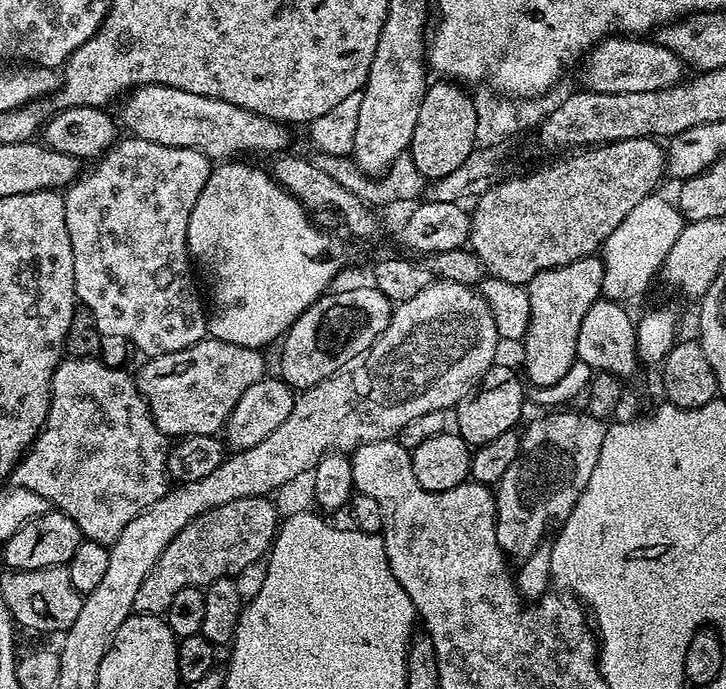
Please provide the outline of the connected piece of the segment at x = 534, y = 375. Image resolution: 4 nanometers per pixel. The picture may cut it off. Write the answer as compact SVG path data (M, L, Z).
M593 254L566 266L542 270L528 281L526 287L530 298L530 326L522 341L522 372L529 381L533 380L533 385L558 382L558 378L564 377L566 370L570 370L576 361L578 330L582 326L582 318L586 318L586 310L590 310L590 306L594 306L594 302L602 296L603 266L601 257Z

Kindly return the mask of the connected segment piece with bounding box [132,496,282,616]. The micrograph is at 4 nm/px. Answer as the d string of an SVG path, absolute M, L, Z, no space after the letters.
M251 496L250 498L238 498L234 502L226 502L226 506L211 508L204 512L196 520L189 522L182 531L175 536L162 550L158 562L154 562L154 570L146 574L146 582L142 582L138 594L134 594L133 613L149 612L151 616L159 616L167 613L170 602L178 590L187 588L204 588L215 580L239 577L239 572L247 570L251 564L256 564L265 559L266 553L271 549L272 542L282 523L282 516L276 513L276 508L271 504L268 496Z

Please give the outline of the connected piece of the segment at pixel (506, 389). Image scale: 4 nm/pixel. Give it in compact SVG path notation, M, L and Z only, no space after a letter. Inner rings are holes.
M503 362L493 364L456 404L454 428L469 446L489 444L494 442L494 438L498 438L498 434L506 434L517 427L516 423L524 412L525 381L517 369L516 372L512 368L507 368Z

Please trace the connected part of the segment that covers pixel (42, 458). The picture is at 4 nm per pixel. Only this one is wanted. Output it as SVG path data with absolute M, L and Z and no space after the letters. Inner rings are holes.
M100 358L61 359L60 365L54 370L50 410L48 411L44 428L37 434L32 447L21 456L19 464L13 468L11 479L14 481L15 487L32 490L34 494L42 494L42 498L46 498L55 511L65 512L67 516L74 518L83 539L110 546L118 538L118 534L122 534L122 530L126 530L129 522L134 522L134 518L138 518L138 514L142 514L142 510L154 506L154 502L158 502L158 498L162 498L168 492L170 487L168 474L170 440L169 437L162 434L162 430L158 430L158 426L152 421L148 403L142 398L133 373L131 371L129 373L123 372L120 368L111 368L110 365L103 364L102 361L103 359Z

